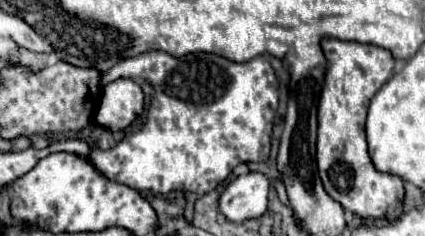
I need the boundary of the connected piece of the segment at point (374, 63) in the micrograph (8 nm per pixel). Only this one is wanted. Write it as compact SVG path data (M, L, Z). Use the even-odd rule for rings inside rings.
M327 38L321 42L329 62L325 84L319 100L319 138L317 138L317 168L327 194L355 216L395 220L403 214L403 180L391 174L377 172L365 142L365 116L375 92L393 76L395 58L389 50Z

